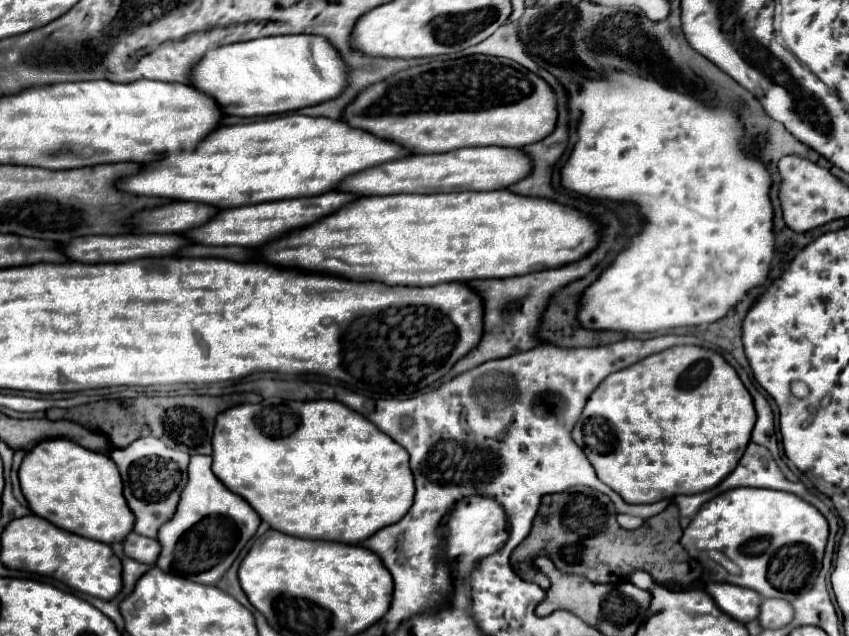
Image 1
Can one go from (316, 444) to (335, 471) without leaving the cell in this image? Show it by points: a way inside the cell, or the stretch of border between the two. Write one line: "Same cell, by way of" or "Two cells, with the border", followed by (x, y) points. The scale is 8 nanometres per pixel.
Same cell, by way of (322, 461)

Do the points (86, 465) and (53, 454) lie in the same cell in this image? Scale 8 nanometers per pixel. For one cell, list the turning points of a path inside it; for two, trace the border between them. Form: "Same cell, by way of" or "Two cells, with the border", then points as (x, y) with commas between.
Same cell, by way of (83, 457)

